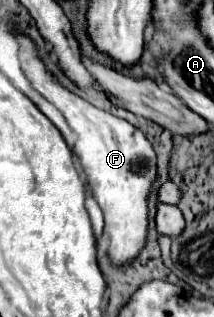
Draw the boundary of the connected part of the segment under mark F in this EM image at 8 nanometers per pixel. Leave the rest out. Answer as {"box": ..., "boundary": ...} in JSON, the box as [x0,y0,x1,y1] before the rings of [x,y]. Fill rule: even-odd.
{"box":[17,34,155,262],"boundary":[[[17,34],[19,60],[31,86],[45,96],[67,120],[77,134],[75,150],[83,164],[87,178],[95,184],[93,196],[105,218],[105,232],[109,236],[109,256],[113,262],[129,262],[141,252],[147,236],[147,192],[155,180],[155,152],[145,134],[129,122],[91,106],[87,100],[65,90],[51,74],[47,74],[41,58],[37,56],[31,38]]]}

